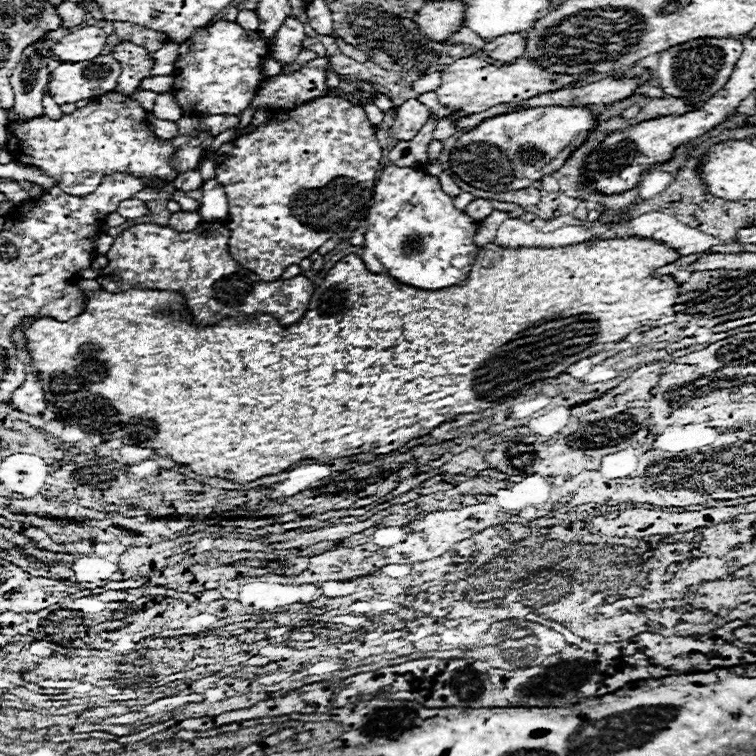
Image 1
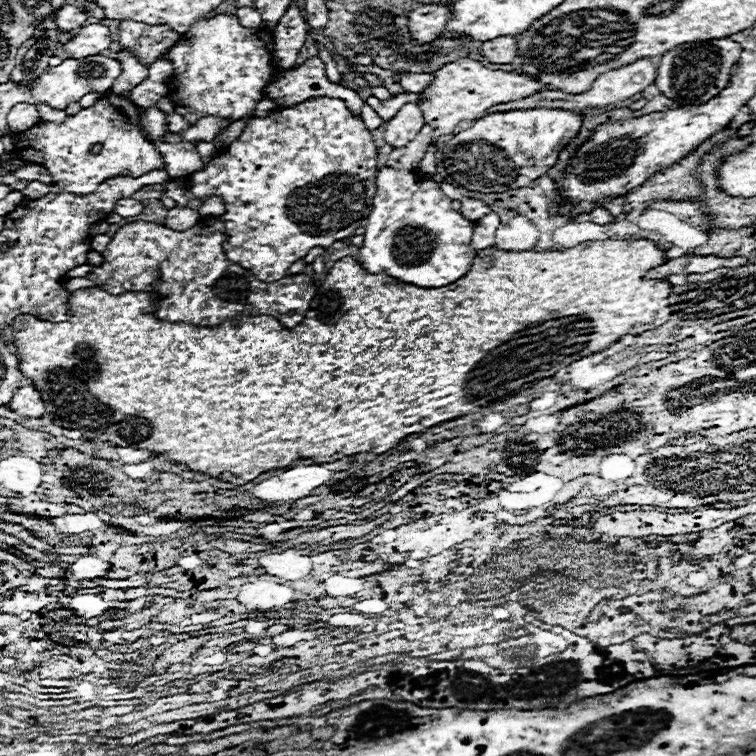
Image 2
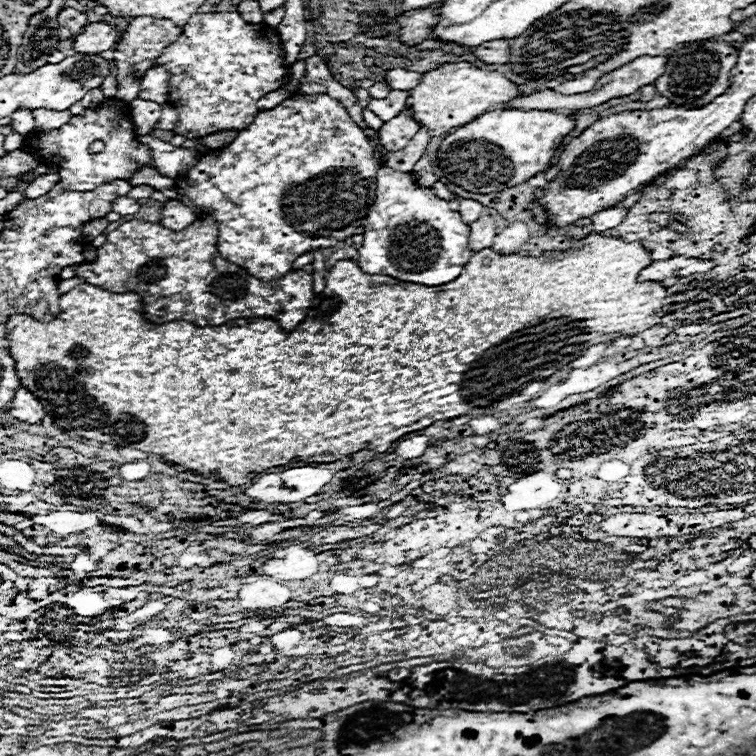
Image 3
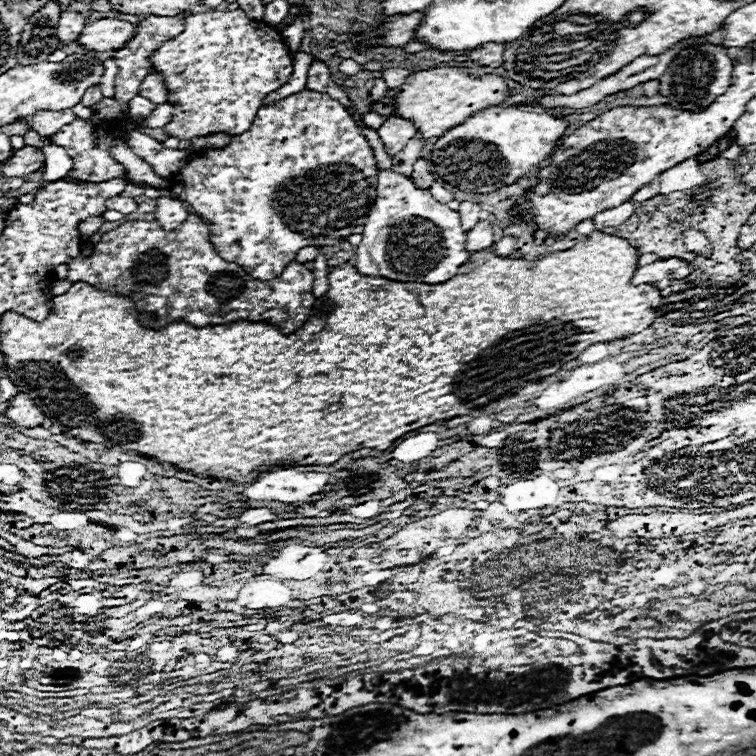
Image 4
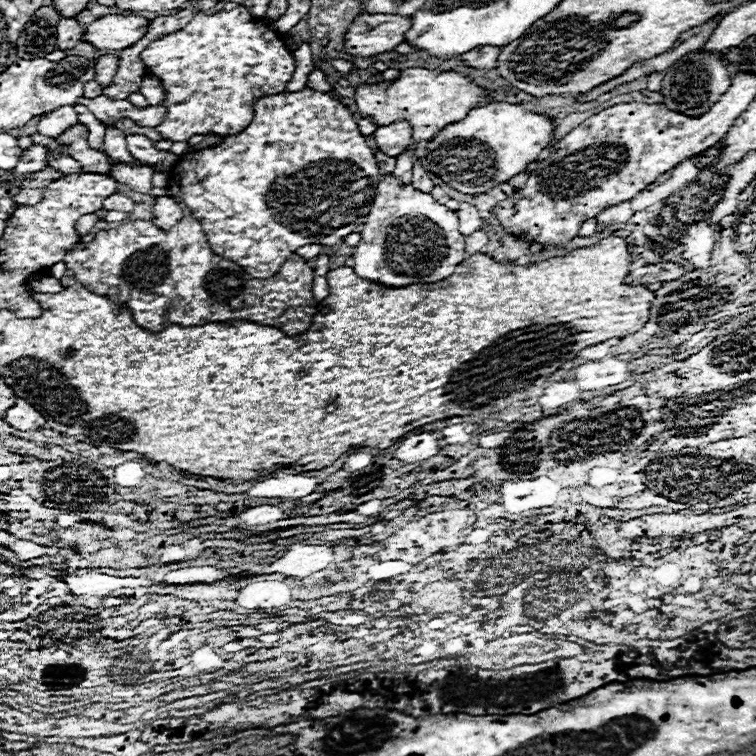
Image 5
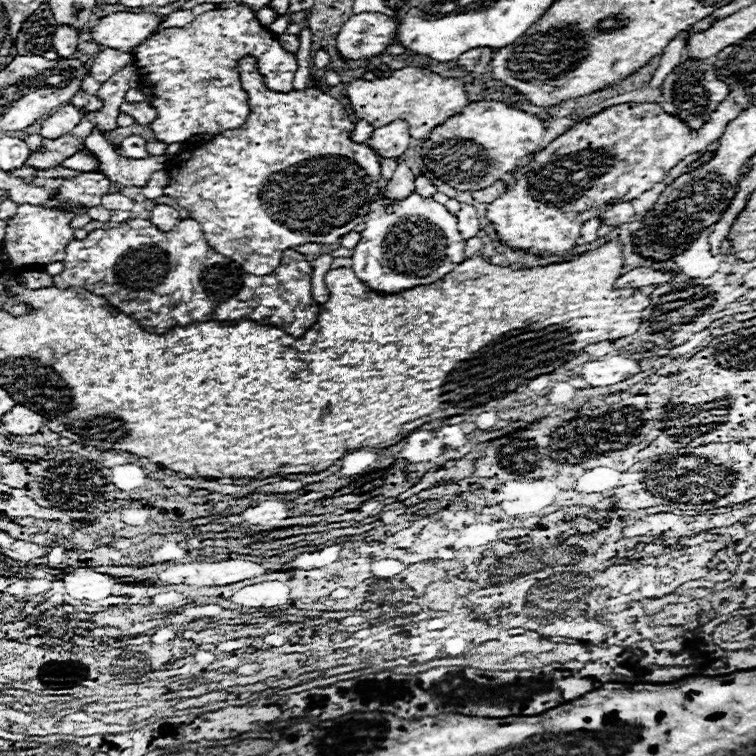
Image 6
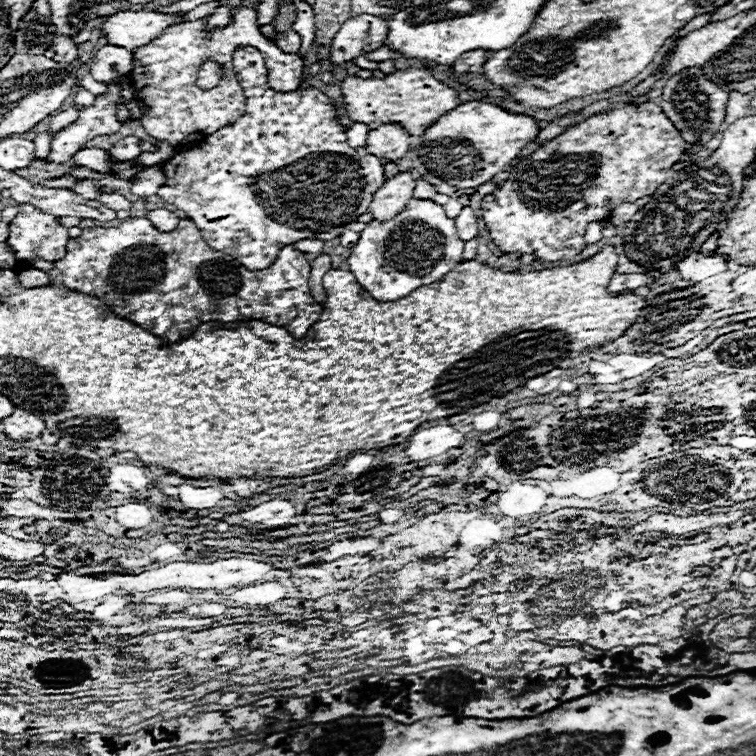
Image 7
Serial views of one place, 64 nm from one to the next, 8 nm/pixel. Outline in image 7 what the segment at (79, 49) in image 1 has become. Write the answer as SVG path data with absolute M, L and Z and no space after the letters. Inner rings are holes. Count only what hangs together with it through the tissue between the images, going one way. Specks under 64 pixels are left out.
M116 12L104 22L104 32L108 44L124 46L134 50L146 46L164 34L166 28L180 22L180 14L162 14L162 12Z

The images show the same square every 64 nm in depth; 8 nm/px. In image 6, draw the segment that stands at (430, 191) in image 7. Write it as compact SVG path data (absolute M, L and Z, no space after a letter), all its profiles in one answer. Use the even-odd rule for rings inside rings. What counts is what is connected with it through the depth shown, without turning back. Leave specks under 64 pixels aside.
M418 174L418 176L416 176L414 186L416 186L416 194L420 194L420 196L424 196L424 198L432 198L432 196L436 194L436 186L434 186L424 174Z

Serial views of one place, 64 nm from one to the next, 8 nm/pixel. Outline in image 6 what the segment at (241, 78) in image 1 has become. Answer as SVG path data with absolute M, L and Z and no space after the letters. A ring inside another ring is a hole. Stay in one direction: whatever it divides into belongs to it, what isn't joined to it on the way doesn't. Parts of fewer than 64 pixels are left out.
M238 4L228 10L212 10L198 16L194 22L182 28L166 28L154 36L150 36L142 46L134 48L138 76L142 84L152 84L154 98L152 106L158 110L154 122L150 122L150 130L156 140L164 144L186 142L194 134L218 134L228 128L238 128L248 116L248 96L240 86L238 76L238 60L244 54L254 54L258 58L258 68L266 80L266 86L274 92L290 92L294 90L294 76L298 70L298 60L294 54L286 52L276 36L268 32L256 18L254 10L244 4Z

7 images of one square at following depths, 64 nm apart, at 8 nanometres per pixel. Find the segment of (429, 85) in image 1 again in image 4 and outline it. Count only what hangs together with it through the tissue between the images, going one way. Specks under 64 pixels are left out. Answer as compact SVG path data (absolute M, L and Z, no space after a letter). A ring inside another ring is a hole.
M388 68L382 72L382 78L386 82L386 86L400 86L408 76L408 70L404 68Z

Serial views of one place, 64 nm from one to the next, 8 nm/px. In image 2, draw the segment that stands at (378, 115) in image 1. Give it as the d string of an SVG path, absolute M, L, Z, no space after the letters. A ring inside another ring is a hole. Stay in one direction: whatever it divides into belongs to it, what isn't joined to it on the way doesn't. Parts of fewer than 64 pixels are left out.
M364 104L364 108L362 108L362 120L364 120L364 124L366 124L366 128L368 130L376 130L378 126L382 126L384 124L384 120L368 106L368 104Z

